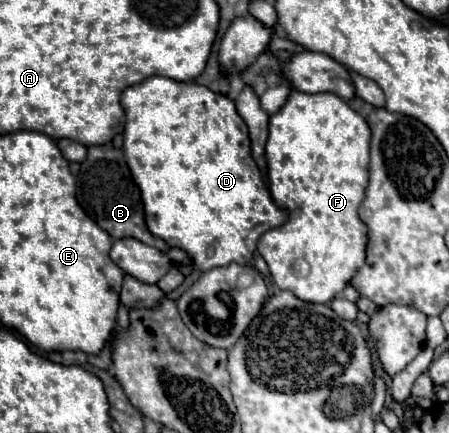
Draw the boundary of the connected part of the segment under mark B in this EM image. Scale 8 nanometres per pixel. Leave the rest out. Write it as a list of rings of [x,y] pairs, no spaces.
[[[112,143],[88,147],[88,157],[82,161],[80,173],[76,175],[76,197],[80,207],[88,213],[88,217],[104,231],[108,231],[110,237],[114,239],[134,237],[146,245],[158,247],[160,251],[168,251],[168,245],[162,239],[156,239],[146,229],[140,191],[132,181],[122,149],[116,149]]]

